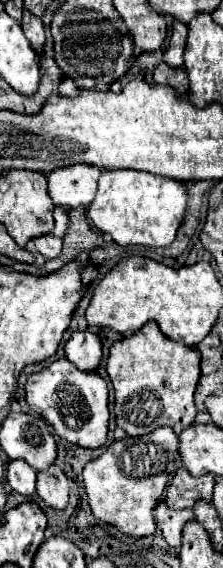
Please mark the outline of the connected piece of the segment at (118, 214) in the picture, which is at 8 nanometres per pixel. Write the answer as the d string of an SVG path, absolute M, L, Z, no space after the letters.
M105 170L99 176L95 200L89 204L89 218L101 230L121 244L169 246L175 240L177 228L187 210L187 190L179 180L165 180L149 172Z

